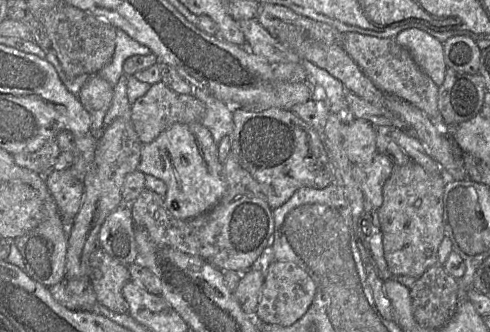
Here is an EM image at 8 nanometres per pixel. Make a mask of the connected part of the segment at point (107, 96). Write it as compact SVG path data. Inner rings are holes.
M97 73L89 75L78 93L78 99L91 116L91 133L97 138L104 129L103 119L110 108L113 89Z

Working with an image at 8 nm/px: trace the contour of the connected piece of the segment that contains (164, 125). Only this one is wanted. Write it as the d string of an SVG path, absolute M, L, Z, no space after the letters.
M158 81L151 84L150 89L131 104L131 123L141 143L147 144L173 124L201 122L205 113L205 104L193 93L177 93L168 88L162 81Z

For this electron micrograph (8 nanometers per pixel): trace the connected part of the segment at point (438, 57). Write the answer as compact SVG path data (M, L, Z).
M406 28L394 40L406 48L419 68L437 85L441 85L447 69L442 44L426 31L419 28Z

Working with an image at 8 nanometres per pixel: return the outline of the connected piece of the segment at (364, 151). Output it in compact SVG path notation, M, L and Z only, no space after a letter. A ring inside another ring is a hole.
M350 117L344 129L343 147L348 159L355 165L368 164L378 152L377 128L363 119Z

